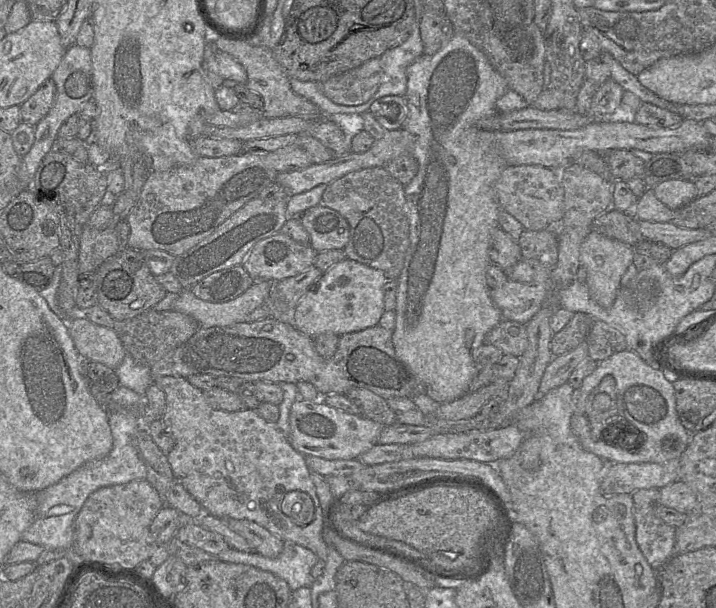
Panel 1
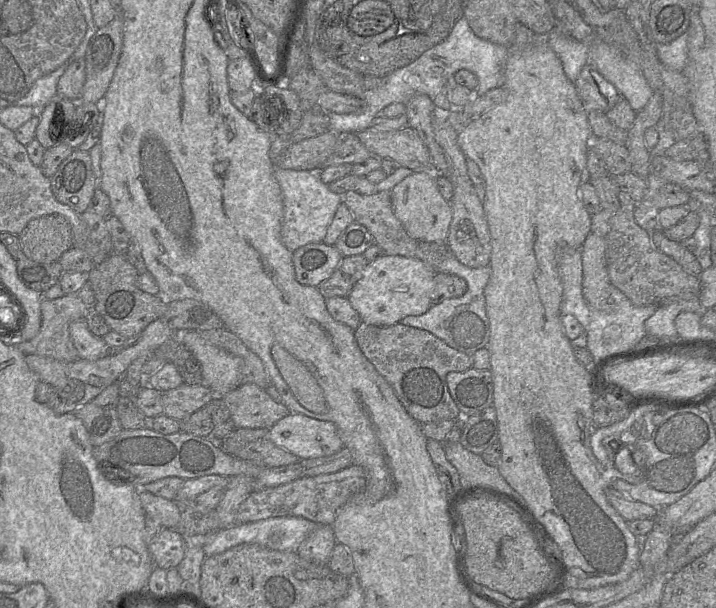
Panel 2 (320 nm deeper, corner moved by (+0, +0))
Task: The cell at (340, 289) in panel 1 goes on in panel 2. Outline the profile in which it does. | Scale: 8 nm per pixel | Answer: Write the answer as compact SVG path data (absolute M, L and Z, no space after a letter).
M382 255L367 263L347 299L363 323L390 326L404 317L419 316L430 309L435 274L434 269L419 259Z

